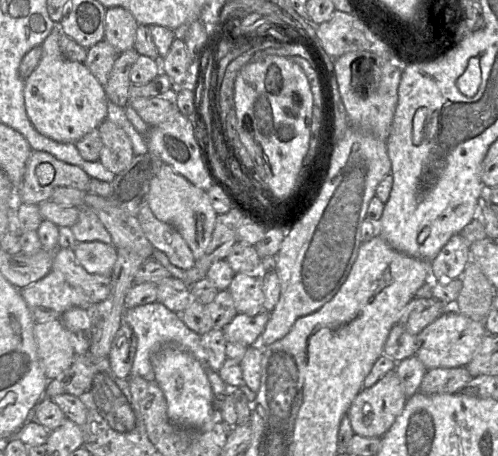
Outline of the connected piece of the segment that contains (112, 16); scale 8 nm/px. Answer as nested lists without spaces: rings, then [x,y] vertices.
[[[122,7],[107,8],[104,39],[119,53],[134,47],[139,24],[133,15]]]

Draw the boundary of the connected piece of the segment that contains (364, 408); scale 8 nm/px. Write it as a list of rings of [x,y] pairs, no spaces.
[[[395,369],[372,387],[362,388],[347,413],[354,434],[382,438],[402,413],[407,399]]]

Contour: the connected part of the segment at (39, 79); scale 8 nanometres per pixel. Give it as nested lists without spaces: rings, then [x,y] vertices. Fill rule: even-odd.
[[[56,26],[42,43],[41,59],[25,80],[24,105],[30,122],[40,134],[57,142],[75,144],[106,120],[108,99],[104,86],[84,63],[64,57],[59,46],[61,34]]]

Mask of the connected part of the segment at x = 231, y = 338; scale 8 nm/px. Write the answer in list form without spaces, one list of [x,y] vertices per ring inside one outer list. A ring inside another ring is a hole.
[[[266,311],[254,315],[238,313],[233,320],[222,330],[227,342],[242,344],[246,347],[258,343],[260,335],[263,333],[270,313]]]

